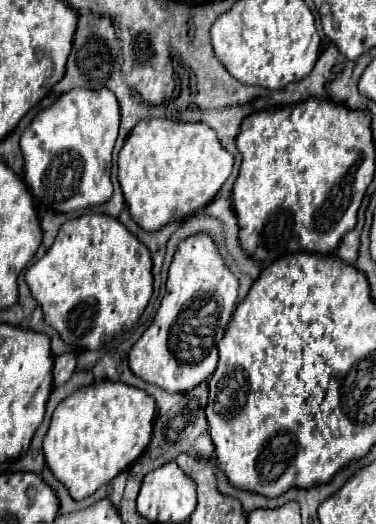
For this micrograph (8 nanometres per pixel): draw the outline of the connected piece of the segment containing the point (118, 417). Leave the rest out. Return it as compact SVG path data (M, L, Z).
M100 381L78 389L66 397L52 413L50 429L44 437L44 457L56 479L68 487L74 499L92 495L98 487L112 481L120 471L128 469L148 447L152 437L152 425L156 419L156 401L142 389L120 381Z

